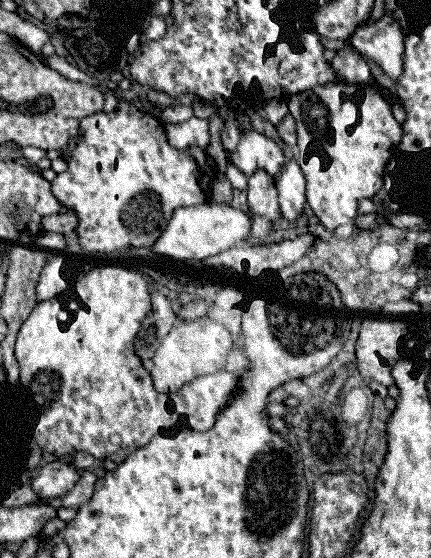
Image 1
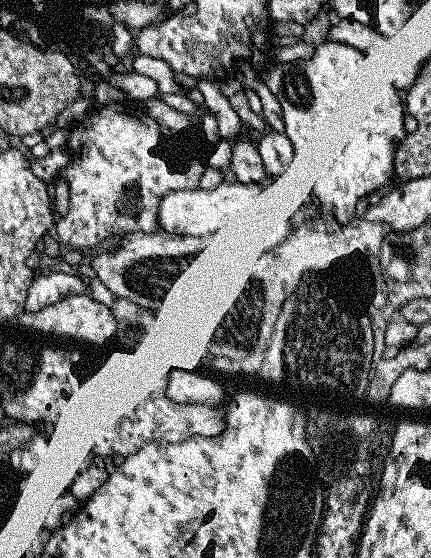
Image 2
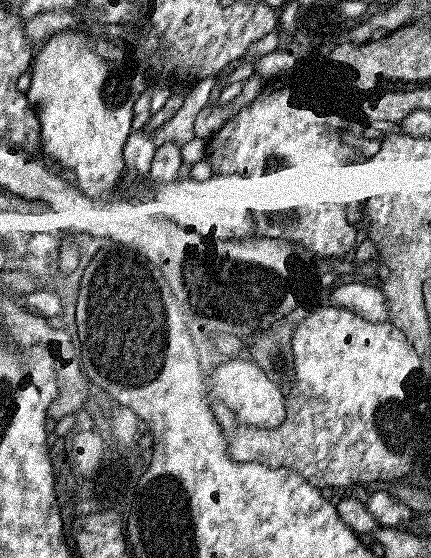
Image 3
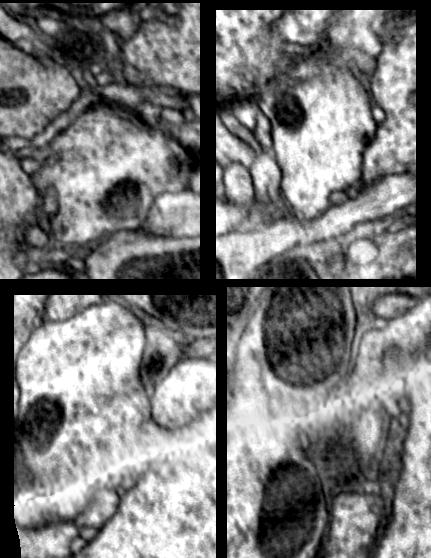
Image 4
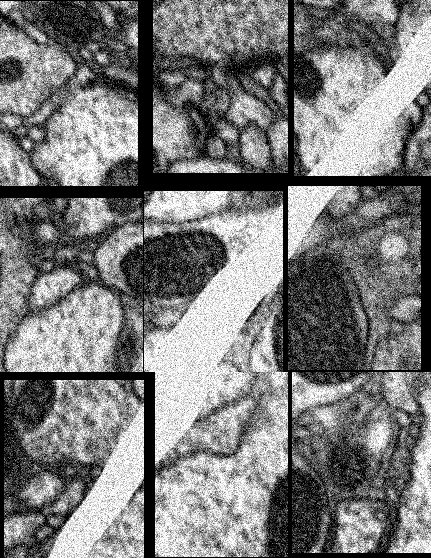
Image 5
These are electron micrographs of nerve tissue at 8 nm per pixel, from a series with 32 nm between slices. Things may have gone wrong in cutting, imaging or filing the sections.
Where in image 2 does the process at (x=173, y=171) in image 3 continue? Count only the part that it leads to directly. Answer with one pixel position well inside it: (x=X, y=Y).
(x=247, y=163)

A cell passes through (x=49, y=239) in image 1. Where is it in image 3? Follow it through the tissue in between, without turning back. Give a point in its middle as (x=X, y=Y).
(x=366, y=251)

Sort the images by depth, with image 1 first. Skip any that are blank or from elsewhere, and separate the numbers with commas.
1, 5, 4, 3, 2

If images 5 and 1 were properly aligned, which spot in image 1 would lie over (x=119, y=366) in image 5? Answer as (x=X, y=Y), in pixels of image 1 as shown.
(x=140, y=353)

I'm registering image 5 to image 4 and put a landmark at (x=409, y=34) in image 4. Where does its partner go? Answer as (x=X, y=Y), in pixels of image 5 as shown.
(x=427, y=0)

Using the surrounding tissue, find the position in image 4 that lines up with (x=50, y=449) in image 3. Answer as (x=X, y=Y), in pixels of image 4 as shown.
(x=403, y=428)

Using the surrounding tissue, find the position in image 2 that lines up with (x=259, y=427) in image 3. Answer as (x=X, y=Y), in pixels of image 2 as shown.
(x=192, y=403)

